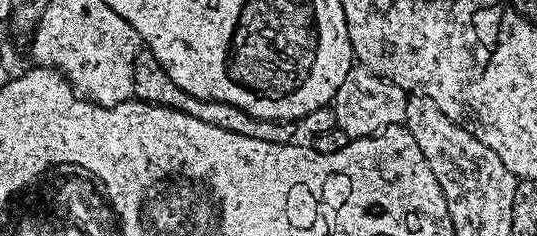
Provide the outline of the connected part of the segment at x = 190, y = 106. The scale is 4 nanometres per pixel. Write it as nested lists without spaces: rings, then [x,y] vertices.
[[[147,49],[138,50],[133,66],[133,99],[142,103],[154,103],[167,109],[175,109],[179,113],[187,113],[195,117],[195,121],[203,121],[206,125],[215,125],[215,129],[223,129],[227,133],[239,133],[243,137],[255,137],[255,141],[267,141],[268,143],[293,143],[296,135],[299,135],[299,127],[296,122],[288,119],[260,119],[251,117],[243,109],[235,105],[227,105],[223,101],[211,101],[191,97],[191,93],[183,93],[171,77],[159,65],[156,57]]]

